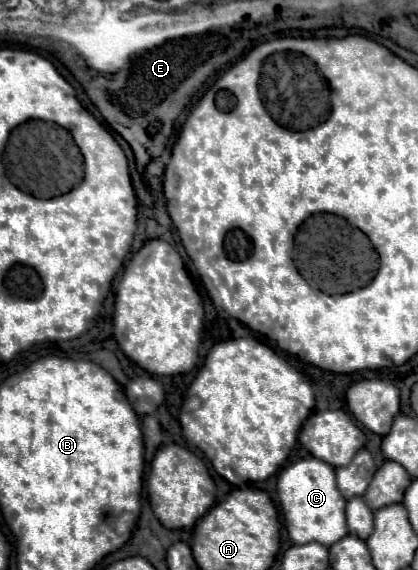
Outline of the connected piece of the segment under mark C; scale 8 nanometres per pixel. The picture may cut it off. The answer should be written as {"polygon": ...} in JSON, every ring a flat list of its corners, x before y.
{"polygon":[[303,458,295,464,289,464,287,468,281,470,279,480,277,480,277,496,281,502,281,510,285,516,285,526,289,532,289,538,295,544,309,544,311,540,315,540,317,544,323,546,331,546,335,544,335,540,341,540,347,534,347,522,345,522,345,498,341,496,341,492,337,490,335,484,335,468,319,458]]}

